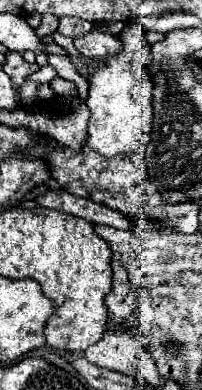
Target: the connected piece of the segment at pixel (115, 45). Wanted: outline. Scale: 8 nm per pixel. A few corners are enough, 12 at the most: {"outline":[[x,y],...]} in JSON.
{"outline":[[90,31],[74,39],[84,57],[112,57],[122,49],[116,35]]}

